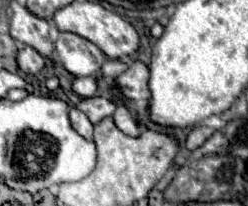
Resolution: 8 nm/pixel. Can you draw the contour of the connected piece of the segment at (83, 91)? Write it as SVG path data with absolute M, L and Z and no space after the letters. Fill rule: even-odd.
M73 77L71 87L79 97L93 97L97 91L97 81L95 77Z

